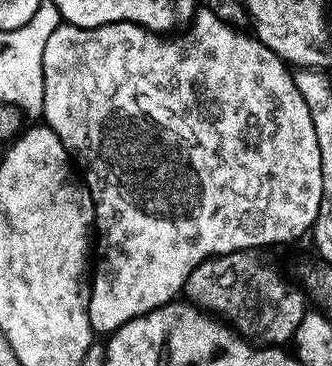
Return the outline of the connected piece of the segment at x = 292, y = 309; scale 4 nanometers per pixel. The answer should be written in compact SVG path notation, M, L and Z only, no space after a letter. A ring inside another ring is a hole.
M242 251L207 258L191 271L191 275L187 275L183 297L188 304L216 315L250 342L265 347L281 347L292 342L299 323L303 323L307 298L300 284L285 281L275 266L257 256L261 255Z

